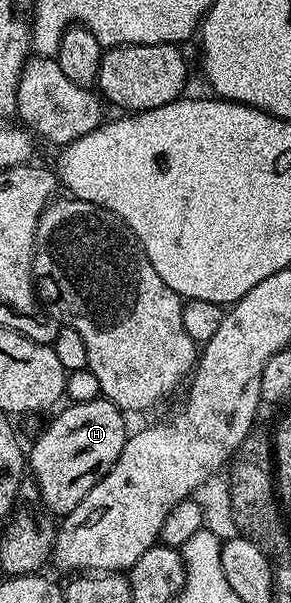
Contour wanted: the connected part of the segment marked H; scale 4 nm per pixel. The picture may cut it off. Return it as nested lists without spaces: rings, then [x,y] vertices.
[[[85,397],[70,403],[73,403],[70,407],[62,406],[56,412],[58,415],[42,429],[33,448],[30,446],[27,451],[27,467],[31,478],[39,485],[42,504],[57,517],[72,513],[75,505],[95,489],[111,465],[119,461],[127,438],[126,416],[111,400]]]

